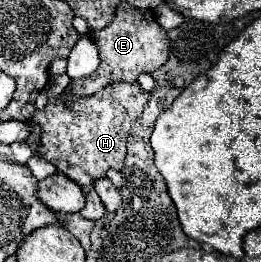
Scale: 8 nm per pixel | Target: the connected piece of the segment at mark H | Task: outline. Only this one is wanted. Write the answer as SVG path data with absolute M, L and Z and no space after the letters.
M126 81L110 83L88 97L66 95L64 99L64 95L58 95L48 101L46 109L34 113L26 143L36 155L54 163L60 173L68 175L78 185L92 185L94 179L106 177L108 169L122 169L130 127L142 113L150 95L152 93L142 91L138 83Z

